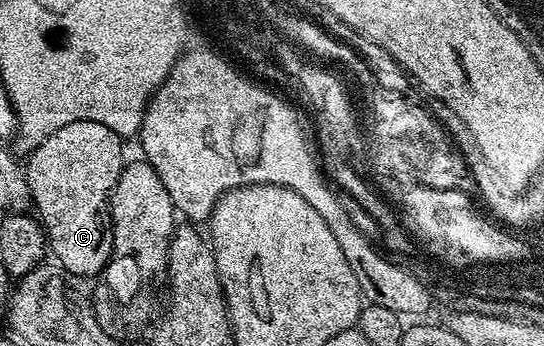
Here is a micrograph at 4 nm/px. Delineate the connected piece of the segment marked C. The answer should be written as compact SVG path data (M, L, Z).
M71 121L71 125L63 125L63 129L51 133L51 137L47 137L34 151L28 152L29 164L25 163L23 170L32 206L37 209L36 218L44 228L47 247L52 258L57 266L70 276L100 276L109 264L109 255L113 252L109 198L113 196L121 169L127 162L121 143L122 136L116 135L110 127L99 121Z

